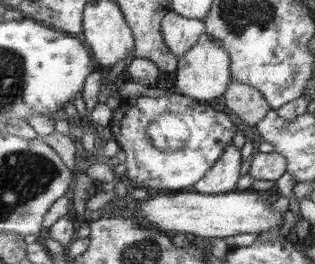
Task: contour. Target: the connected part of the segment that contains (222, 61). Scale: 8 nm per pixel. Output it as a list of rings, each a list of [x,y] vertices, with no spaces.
[[[211,37],[202,38],[191,51],[179,59],[180,64],[175,74],[175,84],[173,88],[163,89],[165,95],[167,93],[179,93],[208,103],[213,98],[223,97],[229,85],[232,84],[231,55],[221,44],[214,42]]]

